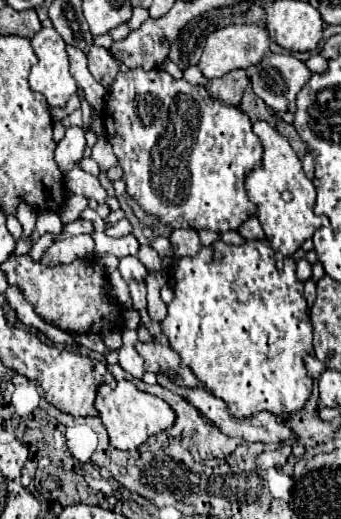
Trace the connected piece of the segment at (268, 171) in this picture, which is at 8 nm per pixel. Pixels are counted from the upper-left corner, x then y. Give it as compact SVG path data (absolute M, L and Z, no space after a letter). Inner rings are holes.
M266 120L254 122L254 134L260 138L264 156L260 168L254 168L246 176L246 194L256 206L256 218L260 220L266 238L278 256L292 256L306 238L312 238L314 230L322 226L320 218L314 214L312 206L316 200L314 184L304 176L296 152L290 148L288 140ZM282 192L288 192L290 198L284 200Z

